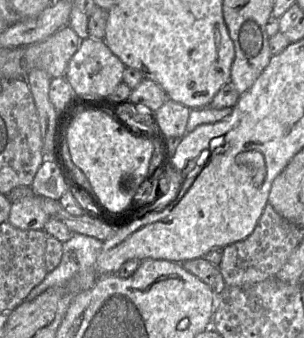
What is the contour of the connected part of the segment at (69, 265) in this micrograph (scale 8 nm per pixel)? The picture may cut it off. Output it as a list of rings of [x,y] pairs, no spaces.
[[[73,234],[63,243],[60,264],[35,286],[24,301],[31,301],[49,288],[64,286],[79,270],[94,267],[103,247],[103,242],[87,235]]]

